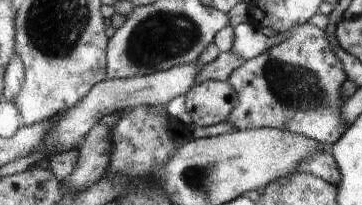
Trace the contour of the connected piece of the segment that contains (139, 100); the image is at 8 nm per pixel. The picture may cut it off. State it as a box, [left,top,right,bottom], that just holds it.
[42,62,203,151]

